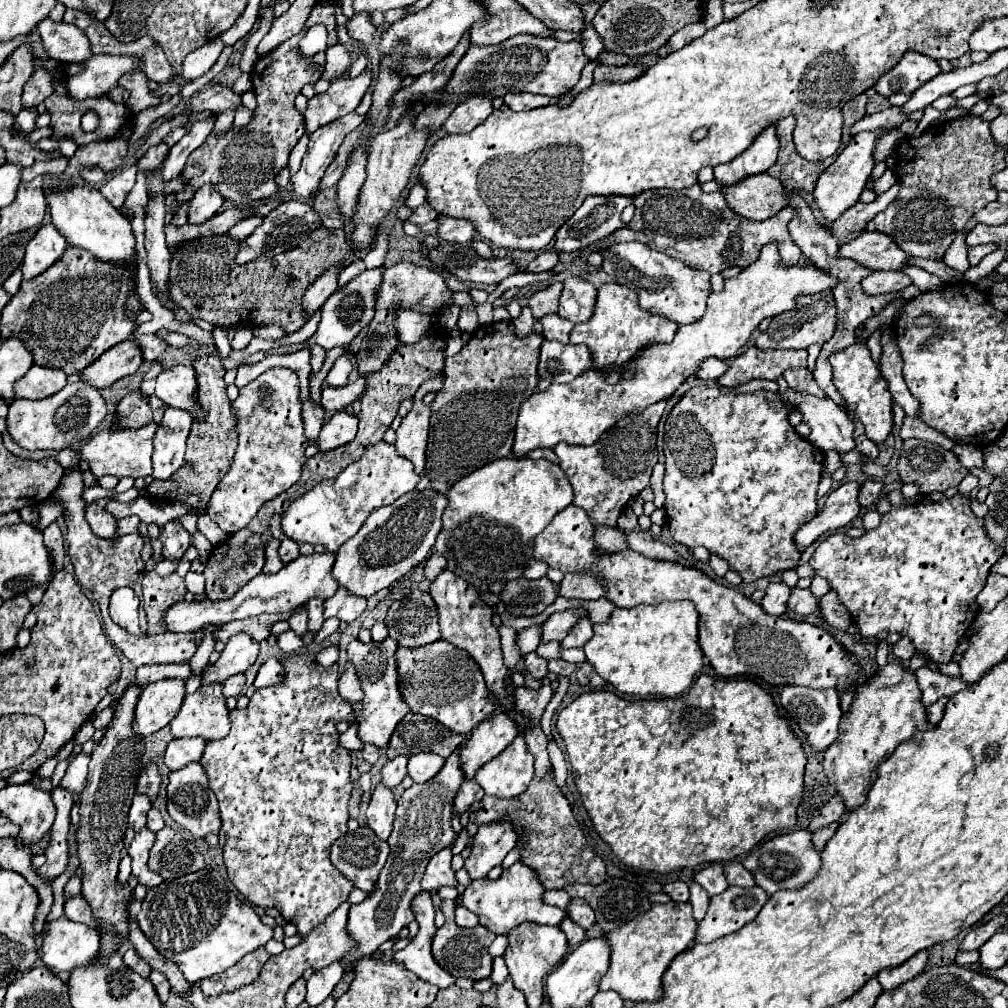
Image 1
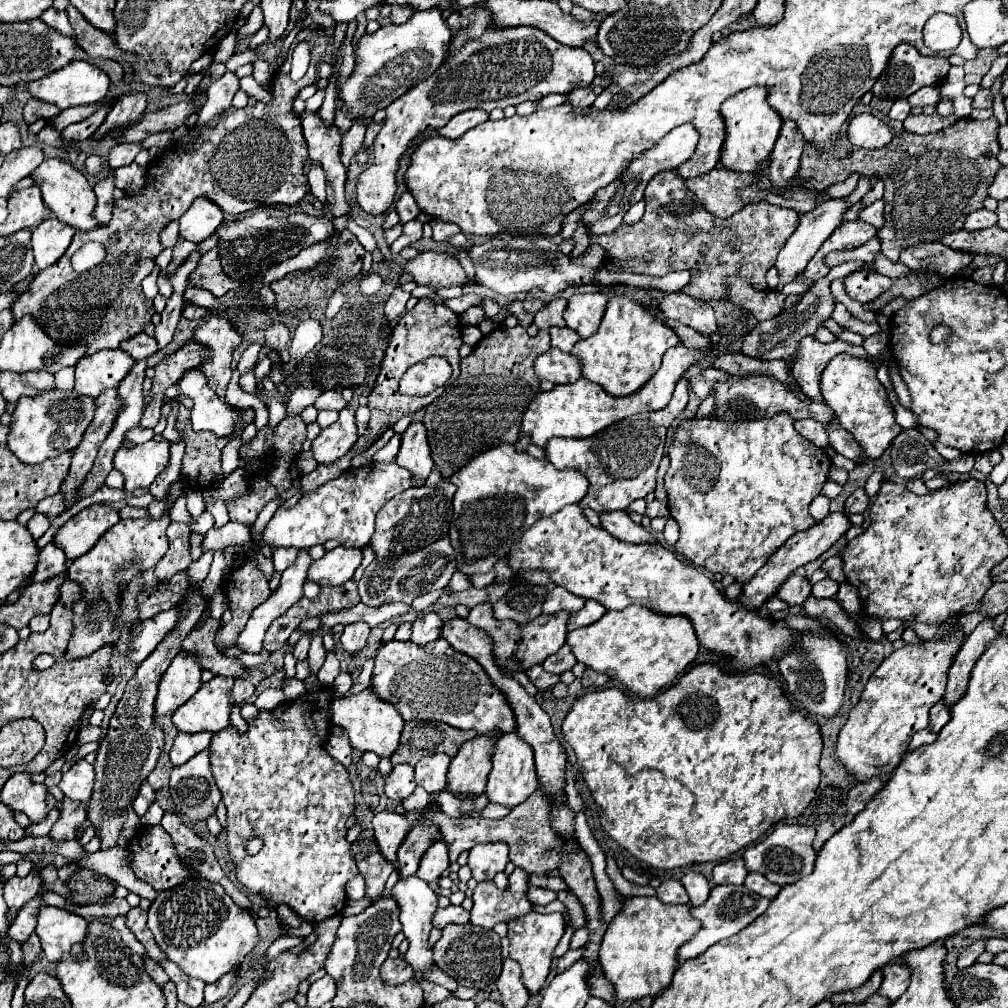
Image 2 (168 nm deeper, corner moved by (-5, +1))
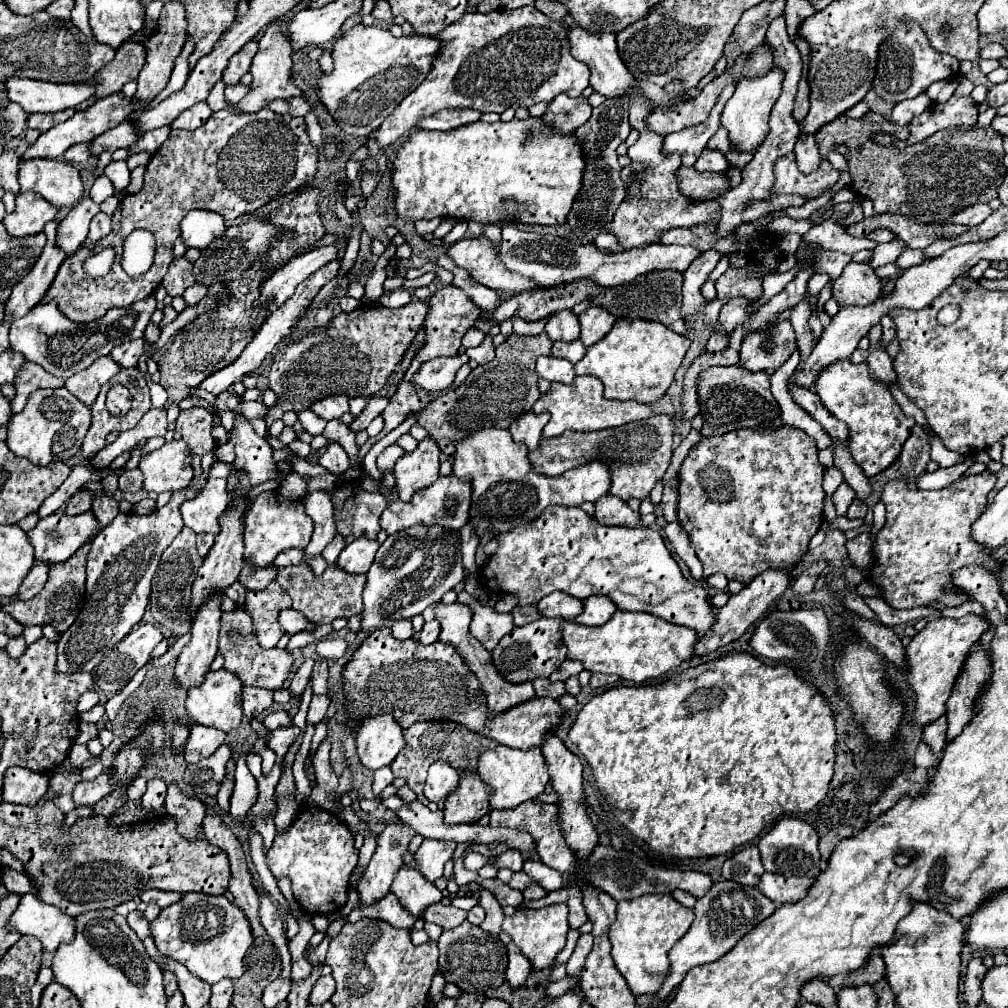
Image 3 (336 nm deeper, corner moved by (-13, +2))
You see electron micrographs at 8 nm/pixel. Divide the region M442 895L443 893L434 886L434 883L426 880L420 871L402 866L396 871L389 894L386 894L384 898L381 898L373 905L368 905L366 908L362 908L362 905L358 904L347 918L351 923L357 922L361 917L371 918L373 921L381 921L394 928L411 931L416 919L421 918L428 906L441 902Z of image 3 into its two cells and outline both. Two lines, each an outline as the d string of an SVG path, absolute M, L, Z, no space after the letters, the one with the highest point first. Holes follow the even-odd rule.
M406 866L396 871L389 893L395 894L400 905L417 918L421 918L428 906L441 902L443 895L420 871Z
M391 893L366 908L358 904L347 918L349 922L354 923L361 917L371 918L373 921L381 921L394 928L408 931L411 931L417 919L415 915L411 914L411 911L405 910L400 905L400 901L397 901L395 894Z

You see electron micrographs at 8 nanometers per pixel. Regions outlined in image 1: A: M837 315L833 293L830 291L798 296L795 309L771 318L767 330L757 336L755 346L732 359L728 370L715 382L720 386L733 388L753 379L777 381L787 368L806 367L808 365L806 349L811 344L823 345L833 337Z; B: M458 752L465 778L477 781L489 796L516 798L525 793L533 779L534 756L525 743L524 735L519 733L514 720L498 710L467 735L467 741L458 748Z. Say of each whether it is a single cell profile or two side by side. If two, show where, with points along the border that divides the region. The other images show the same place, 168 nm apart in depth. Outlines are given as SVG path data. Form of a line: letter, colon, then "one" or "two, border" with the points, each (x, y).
A: two, border (754, 347), (760, 349), (805, 349)
B: two, border (519, 734), (499, 753), (487, 761), (476, 772), (474, 778)

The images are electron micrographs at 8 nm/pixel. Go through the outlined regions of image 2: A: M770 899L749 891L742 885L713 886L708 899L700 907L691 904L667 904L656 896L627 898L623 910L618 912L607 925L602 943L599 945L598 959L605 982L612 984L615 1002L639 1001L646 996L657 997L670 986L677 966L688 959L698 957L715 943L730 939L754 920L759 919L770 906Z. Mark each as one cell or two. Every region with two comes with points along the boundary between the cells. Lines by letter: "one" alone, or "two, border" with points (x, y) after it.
A: two, border (691, 907), (690, 913), (701, 923), (701, 929), (678, 950), (677, 958), (680, 962)

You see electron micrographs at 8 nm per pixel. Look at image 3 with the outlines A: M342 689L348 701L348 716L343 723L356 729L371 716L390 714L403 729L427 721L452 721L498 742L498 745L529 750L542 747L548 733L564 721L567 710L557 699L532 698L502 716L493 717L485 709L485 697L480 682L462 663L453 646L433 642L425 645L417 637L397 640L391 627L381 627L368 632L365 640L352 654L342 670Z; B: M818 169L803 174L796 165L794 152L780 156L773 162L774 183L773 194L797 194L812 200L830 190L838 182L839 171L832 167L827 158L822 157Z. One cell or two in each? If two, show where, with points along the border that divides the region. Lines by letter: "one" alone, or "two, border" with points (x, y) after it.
A: one
B: one

